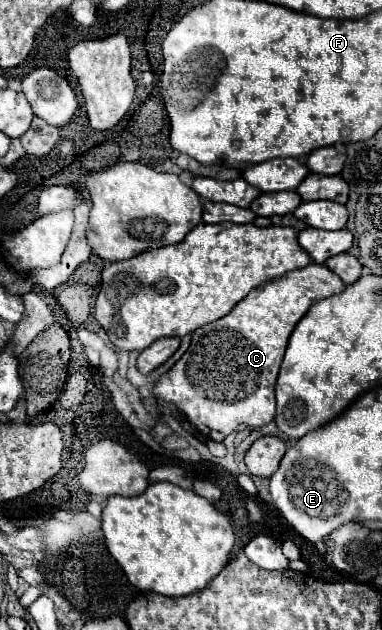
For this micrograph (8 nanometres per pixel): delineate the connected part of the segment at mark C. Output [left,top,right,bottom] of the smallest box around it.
[155,263,345,441]

